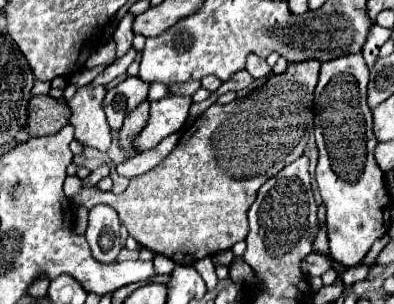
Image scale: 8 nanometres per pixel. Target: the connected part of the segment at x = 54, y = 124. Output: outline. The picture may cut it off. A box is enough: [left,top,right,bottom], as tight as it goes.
[24,95,68,137]

